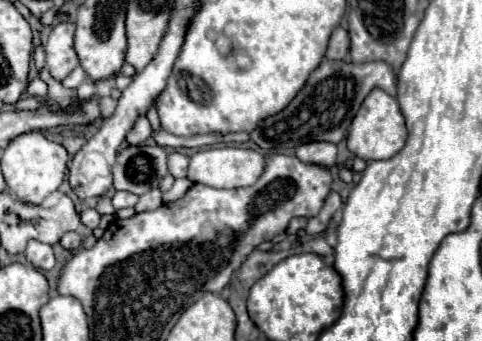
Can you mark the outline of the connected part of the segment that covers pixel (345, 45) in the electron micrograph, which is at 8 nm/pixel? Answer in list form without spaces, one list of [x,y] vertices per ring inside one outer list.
[[[338,26],[332,36],[330,36],[330,44],[328,44],[328,52],[326,52],[326,58],[328,60],[342,60],[346,58],[350,50],[350,36],[348,36],[348,30],[344,30],[342,26]]]

